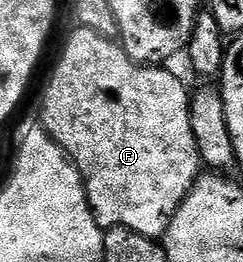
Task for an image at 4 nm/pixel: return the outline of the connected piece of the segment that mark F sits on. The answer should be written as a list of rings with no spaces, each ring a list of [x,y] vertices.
[[[82,26],[76,27],[76,32],[63,44],[63,53],[47,80],[47,89],[43,92],[43,120],[41,127],[52,136],[67,152],[67,157],[75,163],[75,169],[83,175],[83,185],[87,191],[87,201],[91,207],[93,218],[99,223],[100,228],[128,228],[142,236],[162,238],[167,232],[167,226],[173,214],[181,206],[201,170],[201,161],[197,142],[193,138],[191,129],[191,96],[187,88],[163,66],[150,64],[136,64],[129,58],[129,54],[114,39],[97,34],[93,30]]]

